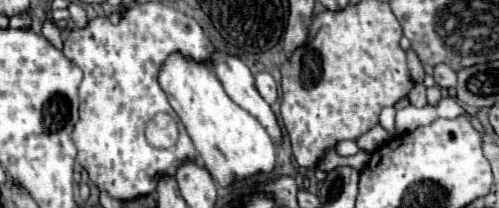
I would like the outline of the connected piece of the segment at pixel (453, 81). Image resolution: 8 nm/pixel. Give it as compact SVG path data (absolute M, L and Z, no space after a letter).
M435 65L433 77L435 77L435 83L437 83L439 87L451 89L451 87L457 85L457 73L455 73L451 67L447 67L447 65Z

